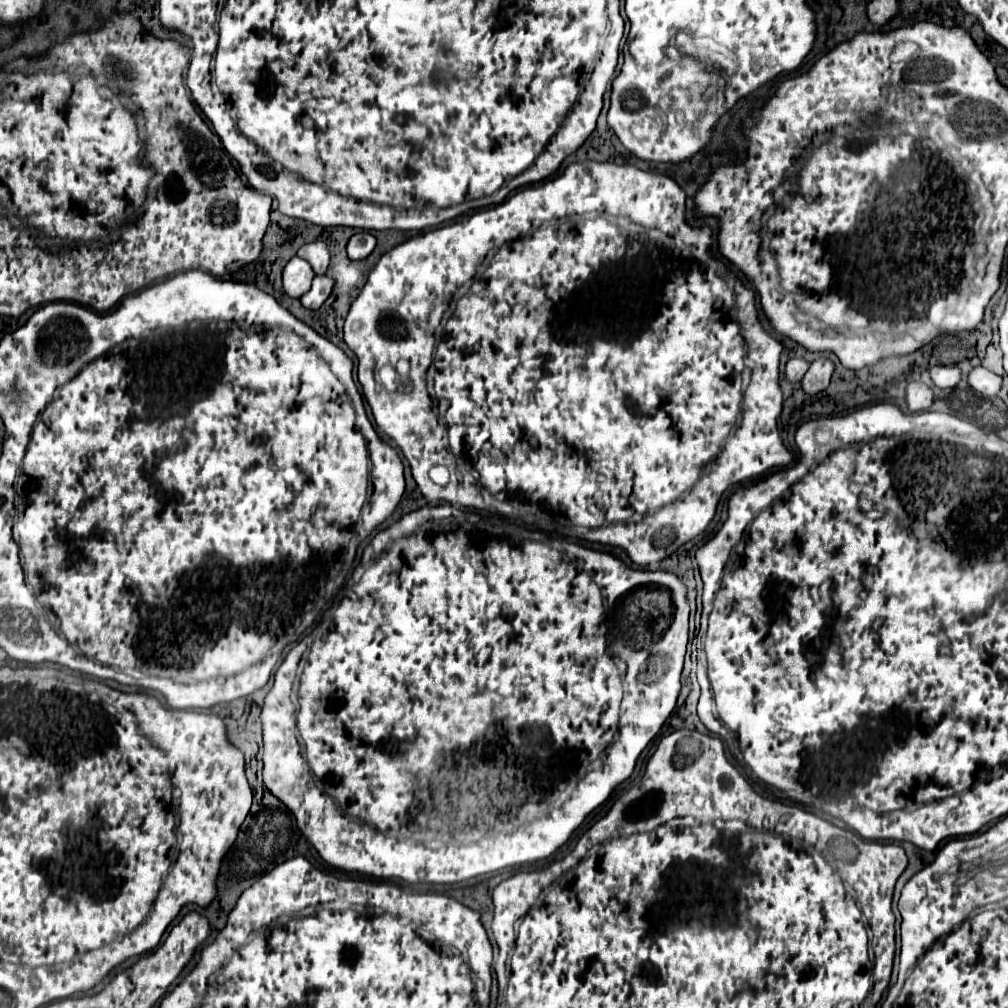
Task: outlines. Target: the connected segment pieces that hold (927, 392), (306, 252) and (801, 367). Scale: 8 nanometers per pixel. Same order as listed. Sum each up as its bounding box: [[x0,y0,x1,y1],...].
[[908,381,934,413],[298,241,330,275],[786,359,810,381]]

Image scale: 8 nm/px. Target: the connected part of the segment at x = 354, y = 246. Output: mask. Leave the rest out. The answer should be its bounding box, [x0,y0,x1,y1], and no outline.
[346,231,376,259]

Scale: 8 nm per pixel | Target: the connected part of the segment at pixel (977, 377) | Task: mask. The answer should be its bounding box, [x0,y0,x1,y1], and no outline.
[968,367,1002,395]

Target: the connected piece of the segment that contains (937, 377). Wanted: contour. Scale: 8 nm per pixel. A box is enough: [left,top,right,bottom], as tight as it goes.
[930,365,960,389]

